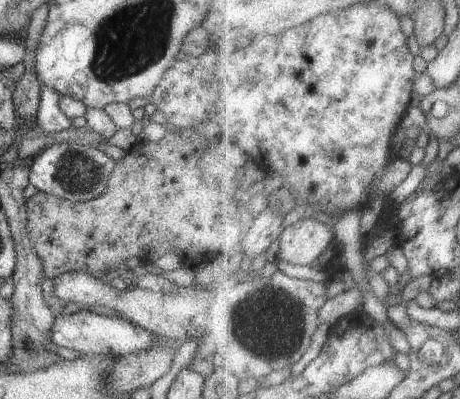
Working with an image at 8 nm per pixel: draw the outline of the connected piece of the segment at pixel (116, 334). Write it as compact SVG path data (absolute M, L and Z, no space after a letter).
M83 308L74 314L63 314L55 317L51 331L52 341L57 347L67 347L82 354L112 354L129 356L149 350L155 343L155 335L140 326L130 323L120 316L98 315Z

